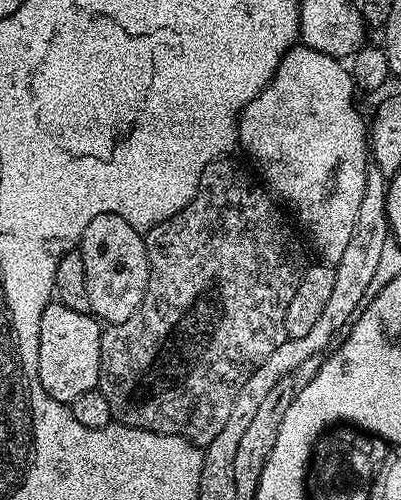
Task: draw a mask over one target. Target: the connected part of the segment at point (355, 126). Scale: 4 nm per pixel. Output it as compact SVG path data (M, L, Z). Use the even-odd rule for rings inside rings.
M295 44L280 60L272 80L259 94L247 104L238 115L238 142L246 149L246 154L258 165L262 173L261 181L268 187L271 195L277 196L283 203L290 205L289 213L298 217L298 222L310 233L310 242L314 250L319 254L321 261L326 264L337 264L340 256L344 256L344 248L348 248L348 240L352 240L356 228L356 212L360 212L360 200L364 197L364 180L368 165L368 122L362 119L360 111L354 107L354 94L356 87L350 78L350 71L339 59L328 56L324 52L316 52L312 48Z

